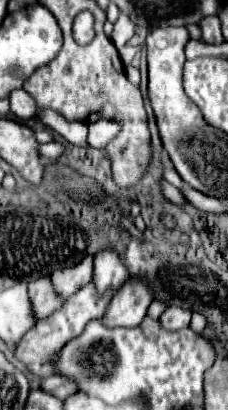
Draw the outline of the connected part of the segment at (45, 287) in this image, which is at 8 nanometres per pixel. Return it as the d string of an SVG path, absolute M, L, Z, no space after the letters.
M50 276L32 280L28 284L28 292L30 292L30 300L34 306L36 318L50 316L54 310L58 310L66 302L64 298L58 298L58 294L54 294L54 286L52 286Z

